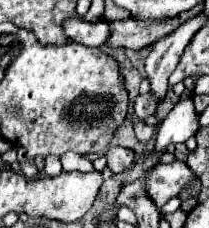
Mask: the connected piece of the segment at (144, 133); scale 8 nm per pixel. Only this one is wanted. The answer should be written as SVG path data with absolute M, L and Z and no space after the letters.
M133 115L132 121L137 139L141 143L148 142L152 137L152 135L154 134L154 130L156 130L156 126L150 126L145 124L140 119L138 119L136 115Z

